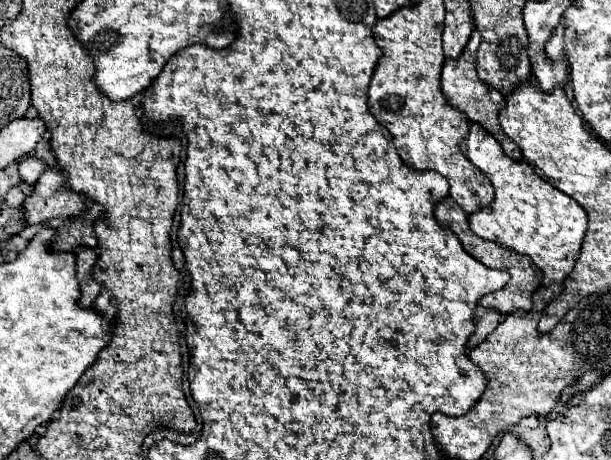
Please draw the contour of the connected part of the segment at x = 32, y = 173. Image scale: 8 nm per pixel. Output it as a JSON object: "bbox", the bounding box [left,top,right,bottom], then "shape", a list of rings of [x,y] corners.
{"bbox":[20,157,48,185],"shape":[[[26,157],[20,161],[20,177],[24,183],[28,185],[36,185],[38,177],[44,173],[48,165],[42,161],[42,159],[36,159],[36,157]]]}

